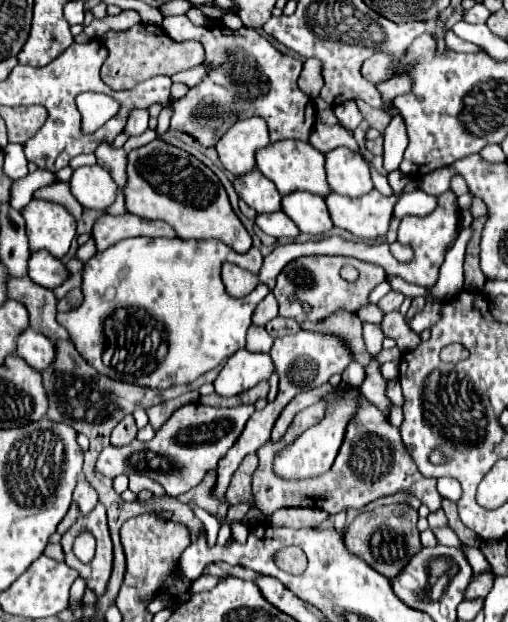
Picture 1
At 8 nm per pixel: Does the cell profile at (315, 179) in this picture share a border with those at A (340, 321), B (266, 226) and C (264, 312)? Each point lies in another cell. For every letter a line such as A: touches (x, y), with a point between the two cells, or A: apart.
A: apart
B: apart
C: apart

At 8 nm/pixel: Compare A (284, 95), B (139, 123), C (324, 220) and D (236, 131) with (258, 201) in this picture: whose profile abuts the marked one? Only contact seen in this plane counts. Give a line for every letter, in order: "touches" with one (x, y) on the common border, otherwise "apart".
A: apart
B: apart
C: touches (280, 203)
D: touches (246, 171)

